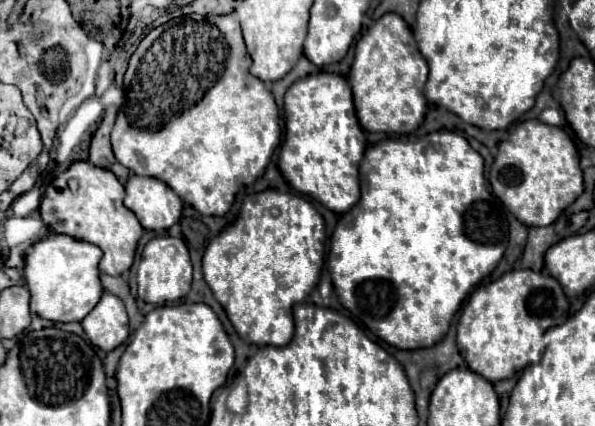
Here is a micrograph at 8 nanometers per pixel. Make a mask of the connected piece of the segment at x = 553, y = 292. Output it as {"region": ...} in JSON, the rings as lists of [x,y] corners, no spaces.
{"region":[[[530,269],[510,271],[470,295],[458,321],[458,351],[468,367],[490,383],[510,379],[542,359],[544,333],[566,319],[568,299],[554,277]]]}

